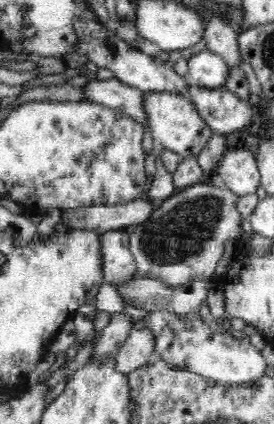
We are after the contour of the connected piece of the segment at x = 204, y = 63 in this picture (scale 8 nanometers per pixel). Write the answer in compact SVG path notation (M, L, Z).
M209 49L190 55L187 63L187 79L197 87L219 89L229 81L230 68L222 57Z

